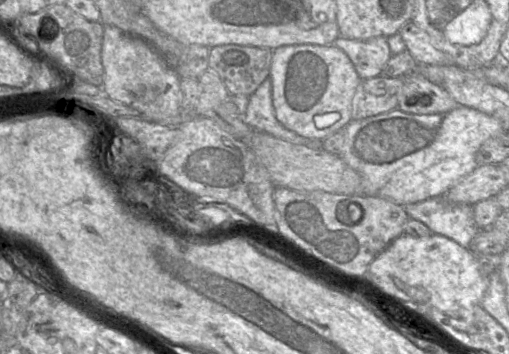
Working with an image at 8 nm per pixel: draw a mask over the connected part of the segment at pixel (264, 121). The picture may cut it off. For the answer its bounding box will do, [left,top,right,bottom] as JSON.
[243,76,308,145]

